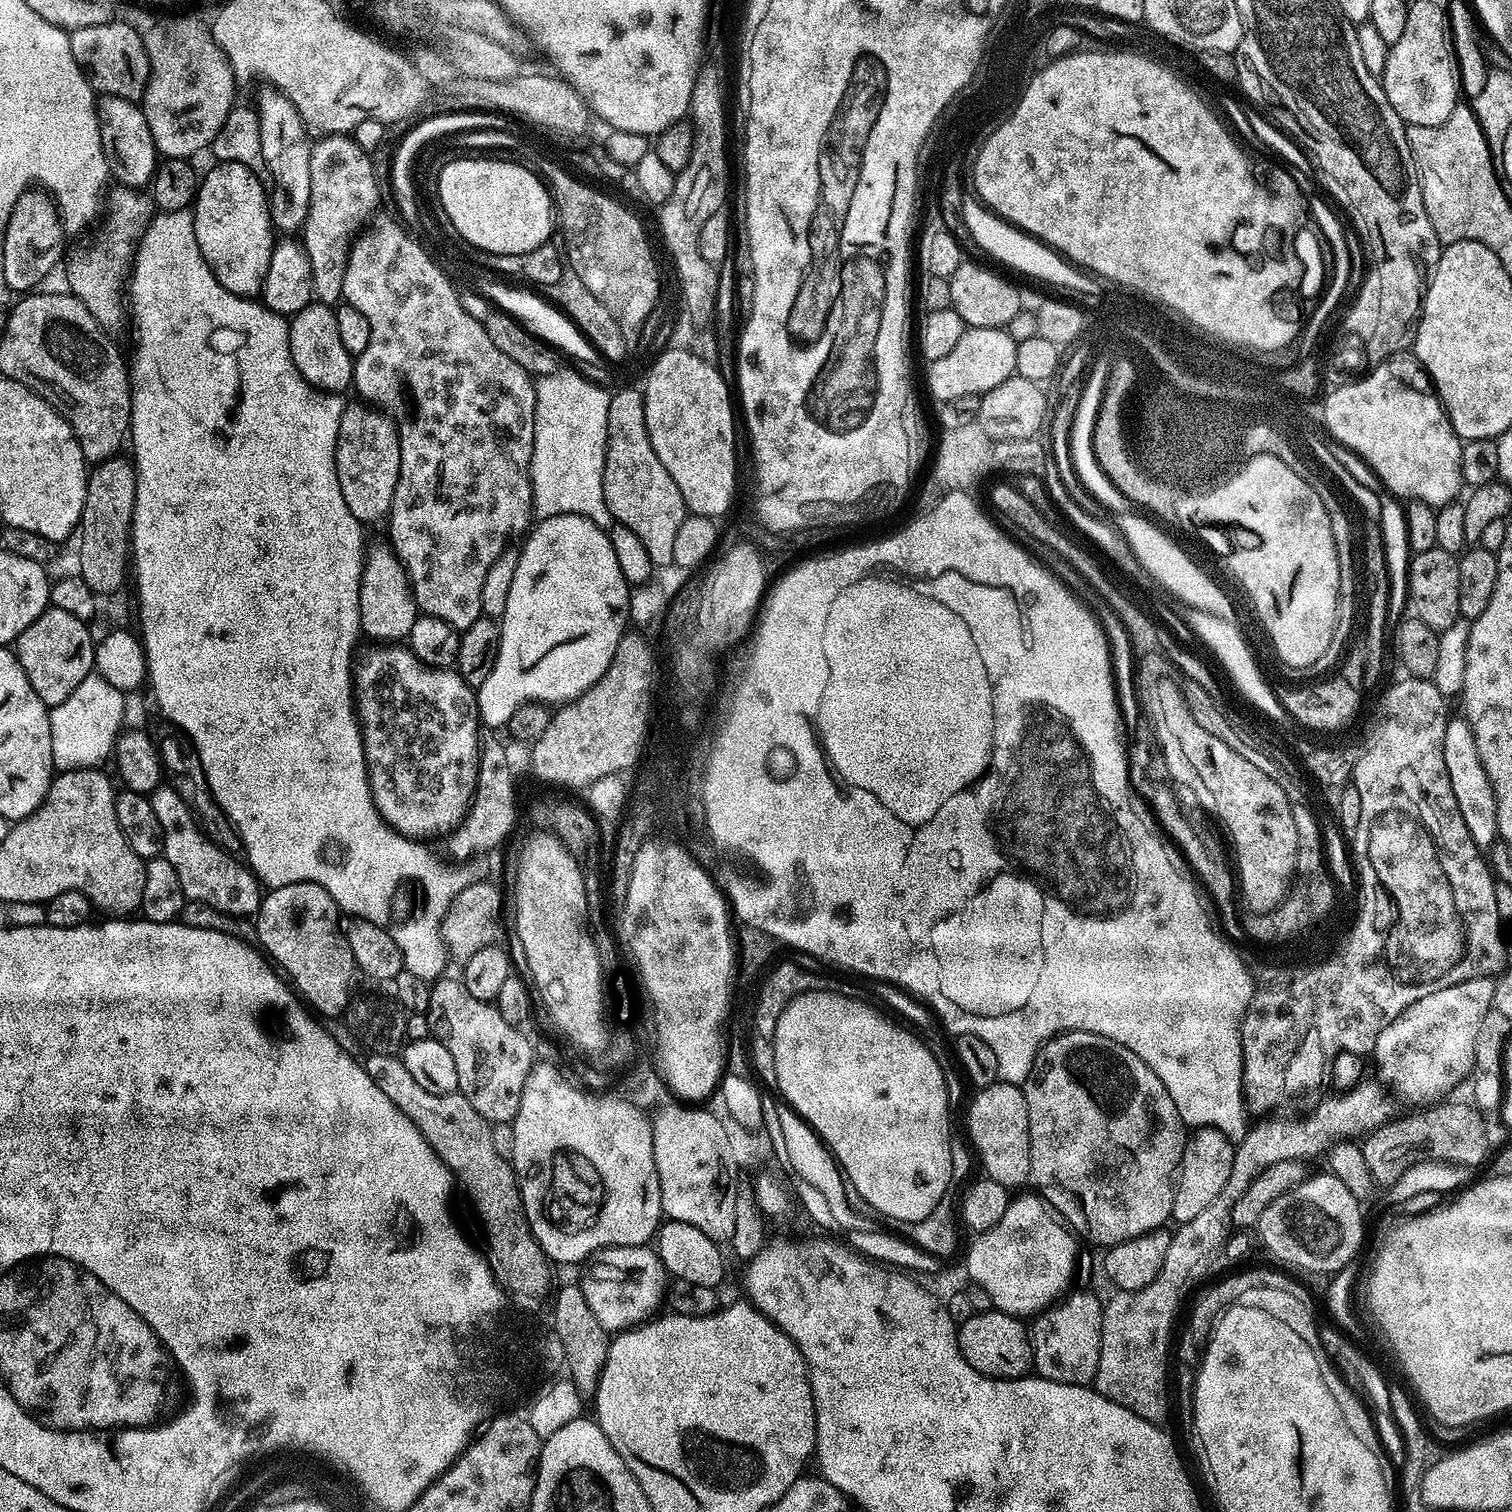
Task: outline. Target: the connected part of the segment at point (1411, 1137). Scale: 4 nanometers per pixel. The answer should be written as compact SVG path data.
M1436 1102L1431 1106L1412 1110L1409 1116L1389 1119L1381 1128L1375 1128L1363 1137L1366 1166L1377 1185L1393 1184L1408 1168L1424 1161L1475 1166L1474 1164L1480 1163L1483 1165L1489 1159L1488 1132L1484 1129L1483 1120L1485 1117L1471 1103L1446 1103Z

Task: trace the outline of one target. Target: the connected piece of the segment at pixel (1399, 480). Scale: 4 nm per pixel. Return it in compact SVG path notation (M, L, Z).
M1412 354L1392 356L1371 371L1369 376L1364 374L1356 378L1361 380L1344 382L1344 392L1336 392L1336 396L1328 400L1329 437L1362 457L1392 496L1405 501L1421 500L1433 506L1453 503L1462 489L1458 437L1440 405L1440 397L1436 395L1428 373Z

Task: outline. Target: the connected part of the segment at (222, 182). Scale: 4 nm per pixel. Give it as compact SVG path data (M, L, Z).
M216 162L213 165L205 176L203 173L199 181L194 207L190 212L190 218L194 222L194 238L198 238L198 250L223 288L230 290L235 296L259 297L264 290L264 279L270 270L274 247L269 193L264 183L246 166L238 162Z

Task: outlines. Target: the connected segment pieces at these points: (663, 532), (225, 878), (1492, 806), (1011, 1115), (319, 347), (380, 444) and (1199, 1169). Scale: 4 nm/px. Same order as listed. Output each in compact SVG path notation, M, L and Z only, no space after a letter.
M639 387L613 391L610 395L610 410L606 414L606 458L602 474L602 490L606 506L613 521L626 530L631 530L646 546L650 562L657 569L672 563L674 537L686 515L682 490L658 462L654 446L650 446L650 434L644 417L644 393Z
M171 786L155 788L150 793L154 806L154 814L158 814L158 822L162 825L164 835L163 856L178 873L178 882L182 882L185 897L198 902L206 902L206 906L214 906L214 910L222 910L231 916L255 917L260 911L262 885L253 874L252 869L240 864L233 853L219 848L214 841L208 839L207 833L200 826L191 810L182 802L182 798Z
M1449 719L1446 734L1442 738L1442 758L1446 758L1450 790L1454 790L1454 799L1458 802L1458 810L1462 810L1462 822L1466 822L1470 838L1474 838L1474 842L1481 846L1494 844L1498 838L1498 808L1490 780L1486 778L1486 770L1482 766L1482 758L1478 758L1478 746L1474 746L1474 734L1467 720Z
M997 1082L979 1089L968 1108L967 1139L980 1155L983 1175L1002 1187L1015 1190L1030 1180L1030 1118L1026 1114L1024 1089L1018 1084Z
M313 302L298 310L288 320L288 337L294 366L298 366L298 374L302 374L302 378L306 378L306 382L310 382L313 388L321 392L343 393L344 387L353 383L354 357L342 343L336 308L333 305Z
M349 403L339 419L335 442L335 469L338 484L350 512L363 524L381 520L391 511L394 490L401 470L399 427L380 412L370 412L369 405Z
M1198 1128L1187 1137L1178 1175L1174 1181L1176 1193L1172 1220L1177 1225L1190 1222L1190 1218L1196 1217L1205 1206L1214 1202L1214 1198L1218 1198L1222 1186L1226 1186L1226 1178L1230 1178L1230 1166L1234 1166L1235 1153L1233 1141L1216 1128Z

